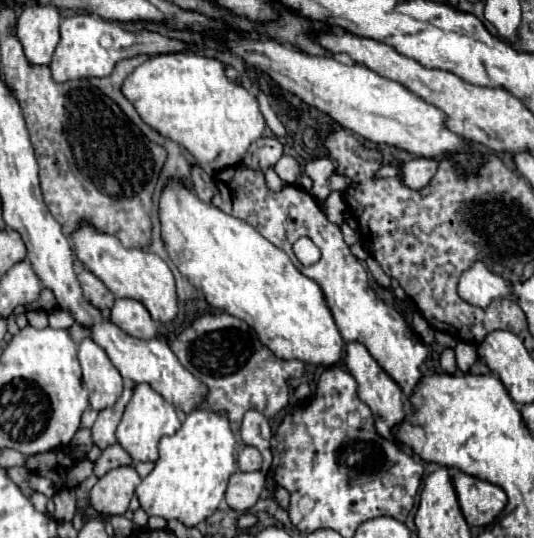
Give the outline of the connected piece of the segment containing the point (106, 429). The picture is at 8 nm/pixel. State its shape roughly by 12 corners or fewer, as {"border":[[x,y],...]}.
{"border":[[125,380],[121,398],[113,408],[99,412],[91,434],[99,448],[117,444],[121,422],[135,384]]}

